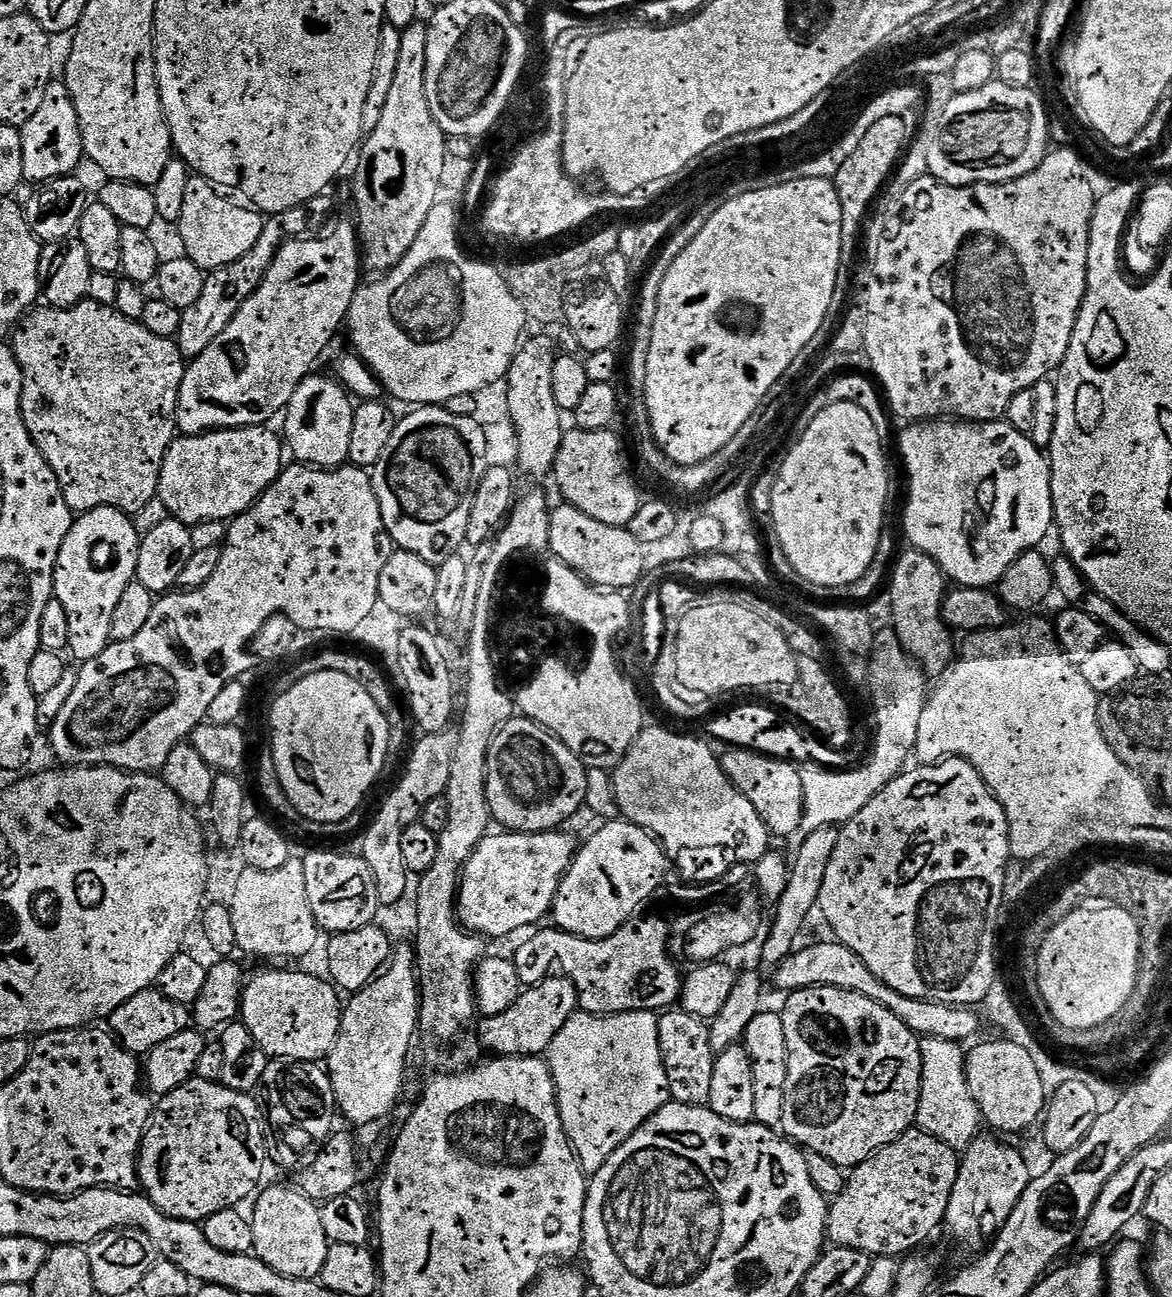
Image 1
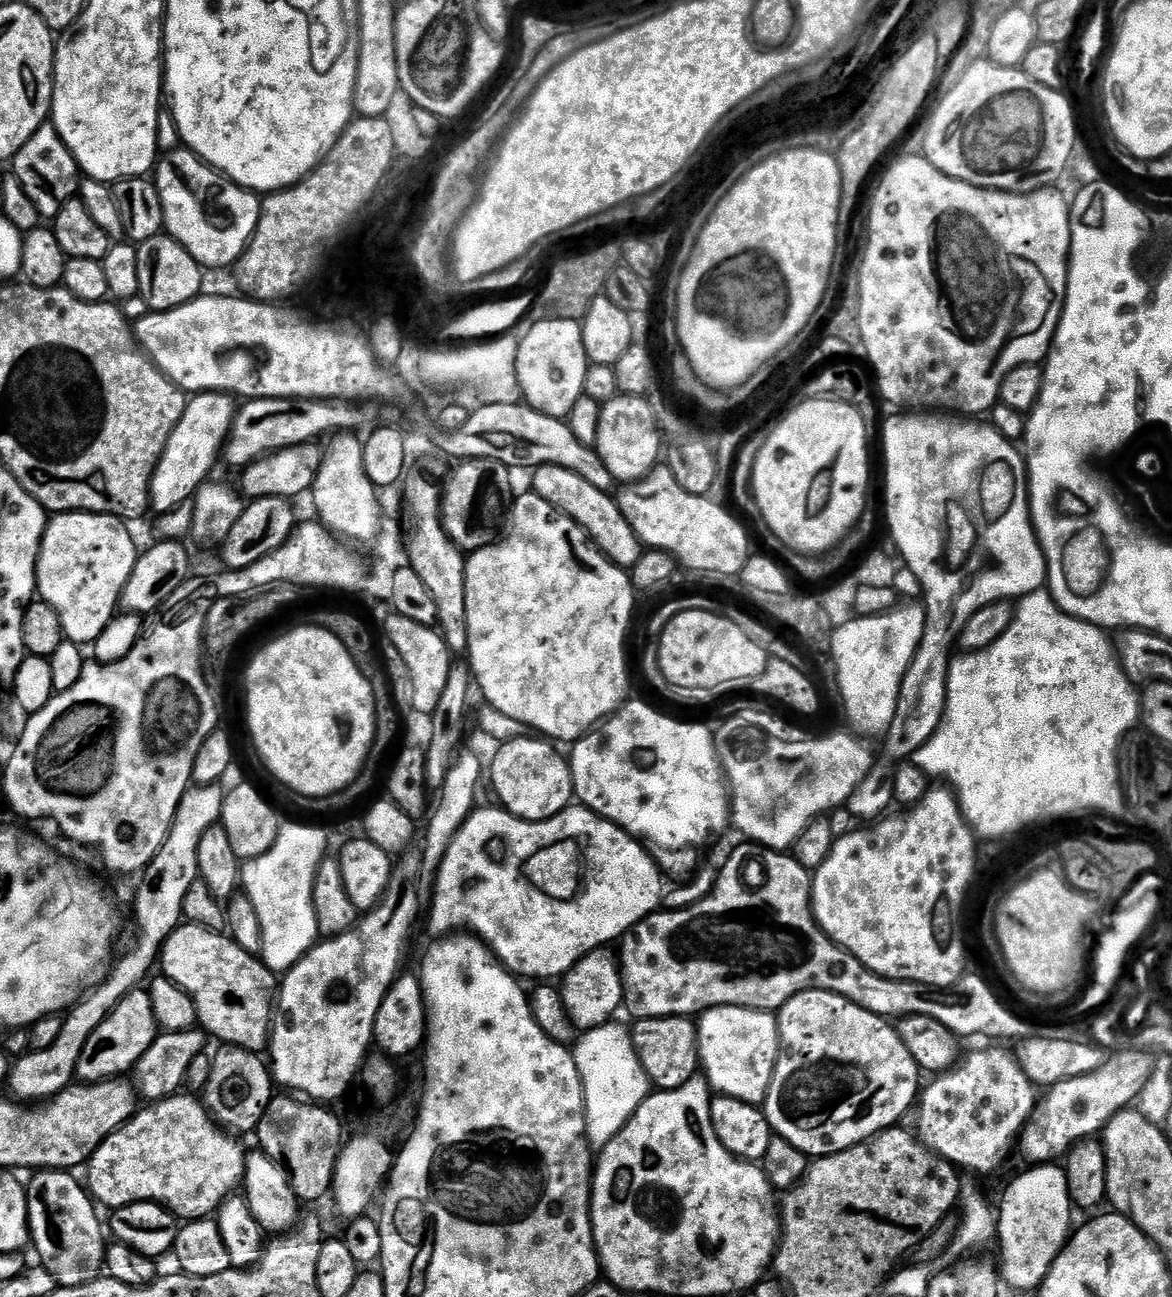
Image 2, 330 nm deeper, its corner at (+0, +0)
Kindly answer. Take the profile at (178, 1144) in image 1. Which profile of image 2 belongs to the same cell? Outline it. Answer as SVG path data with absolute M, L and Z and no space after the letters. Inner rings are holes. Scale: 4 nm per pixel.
M177 1094L168 1097L166 1100L157 1100L151 1106L144 1107L141 1107L127 1124L123 1124L118 1131L114 1134L110 1134L110 1138L106 1138L106 1142L102 1142L102 1146L98 1146L98 1150L92 1155L91 1160L88 1161L86 1165L86 1171L88 1171L86 1188L92 1199L97 1205L102 1206L102 1204L105 1204L105 1206L108 1207L108 1210L125 1208L131 1204L163 1204L173 1216L183 1218L185 1221L211 1217L213 1213L219 1209L220 1205L241 1187L244 1179L244 1161L246 1159L245 1149L240 1149L238 1141L231 1140L231 1138L236 1138L229 1135L227 1131L224 1131L215 1122L212 1115L208 1113L207 1108L205 1108L205 1105L201 1103L195 1095Z

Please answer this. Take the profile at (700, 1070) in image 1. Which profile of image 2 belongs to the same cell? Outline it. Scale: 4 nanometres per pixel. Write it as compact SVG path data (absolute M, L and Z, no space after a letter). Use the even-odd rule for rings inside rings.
M689 1017L646 1018L636 1020L633 1025L630 1031L634 1050L638 1054L638 1062L642 1062L642 1070L646 1070L649 1085L653 1089L662 1092L678 1090L678 1086L686 1086L686 1082L697 1079L700 1068L700 1042L696 1039L697 1025Z

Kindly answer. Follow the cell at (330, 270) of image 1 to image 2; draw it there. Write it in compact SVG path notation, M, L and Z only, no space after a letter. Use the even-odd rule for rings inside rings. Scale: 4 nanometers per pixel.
M202 392L189 399L152 475L150 508L153 513L169 512L174 510L174 506L192 500L197 488L211 477L208 475L216 464L216 456L218 460L232 430L232 421L236 419L238 408L232 403L233 397L226 392Z

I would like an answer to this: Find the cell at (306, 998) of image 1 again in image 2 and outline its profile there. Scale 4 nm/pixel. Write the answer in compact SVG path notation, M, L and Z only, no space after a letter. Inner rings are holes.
M181 923L164 943L158 964L163 975L190 994L199 1027L209 1037L217 1036L221 1045L245 1048L257 1054L269 1047L277 977L263 959L248 953L231 935L212 932L194 923Z

